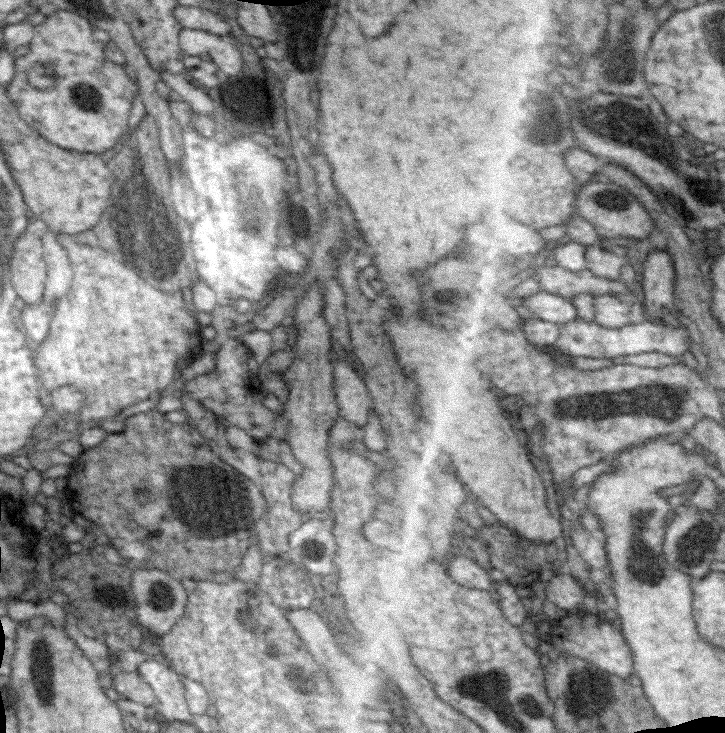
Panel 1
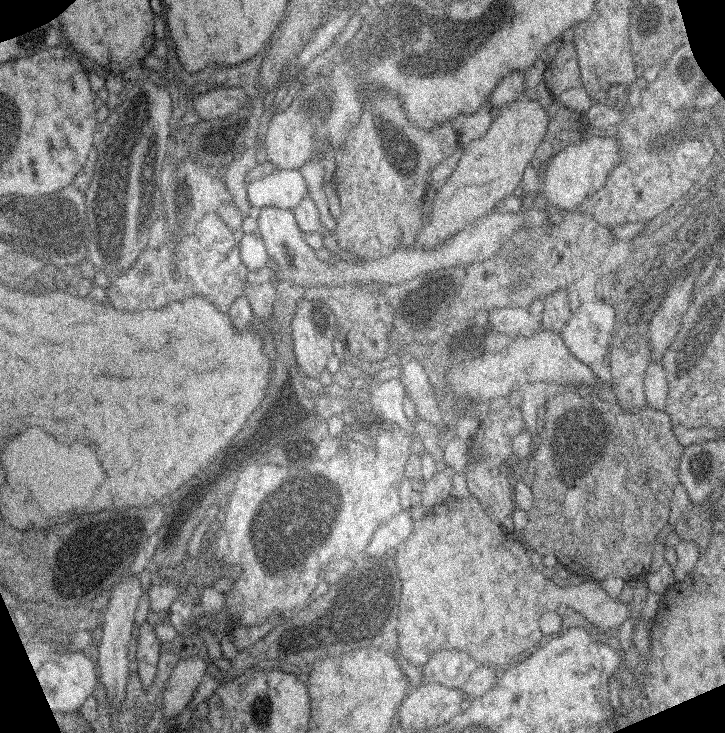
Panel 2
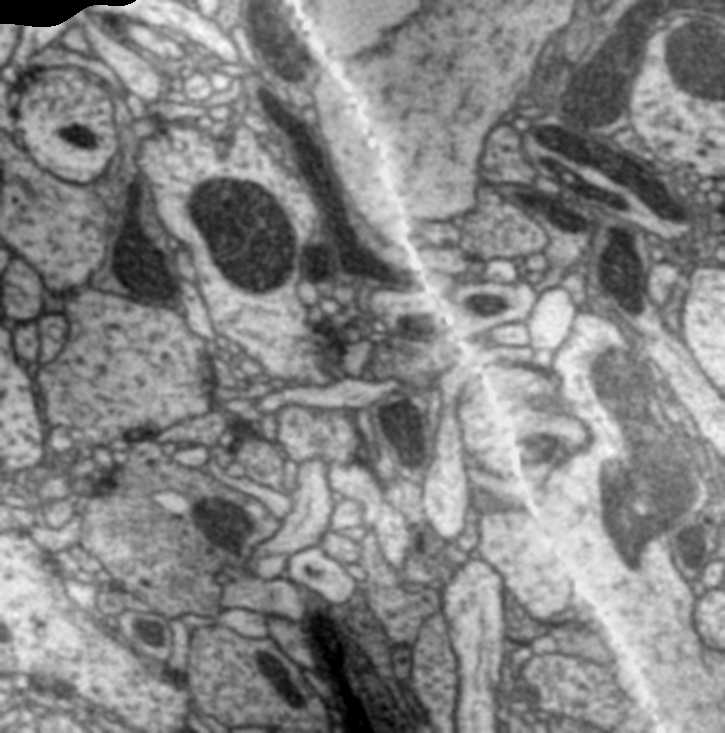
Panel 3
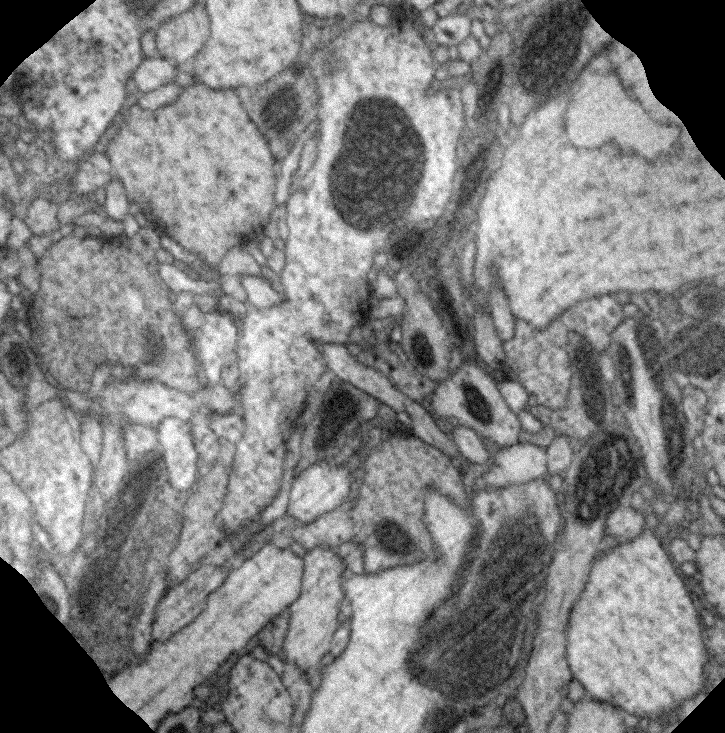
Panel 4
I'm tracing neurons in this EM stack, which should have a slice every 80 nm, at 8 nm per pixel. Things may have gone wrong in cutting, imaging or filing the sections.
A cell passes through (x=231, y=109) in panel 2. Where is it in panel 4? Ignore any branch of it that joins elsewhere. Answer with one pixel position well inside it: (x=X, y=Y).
(x=626, y=521)

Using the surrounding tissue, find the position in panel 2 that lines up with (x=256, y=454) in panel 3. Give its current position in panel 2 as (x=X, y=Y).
(x=498, y=429)

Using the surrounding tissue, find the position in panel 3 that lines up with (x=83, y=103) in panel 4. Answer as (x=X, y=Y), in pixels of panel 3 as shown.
(x=4, y=408)

